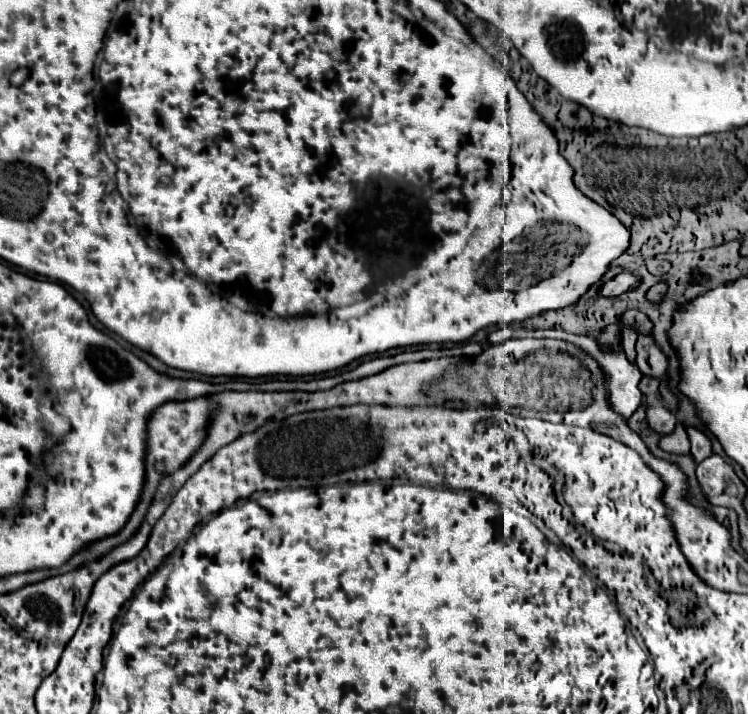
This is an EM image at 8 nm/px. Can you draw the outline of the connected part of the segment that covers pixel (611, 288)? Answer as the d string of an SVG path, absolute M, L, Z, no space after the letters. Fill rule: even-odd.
M622 272L622 274L618 274L616 278L604 282L604 284L600 286L598 294L600 294L600 296L618 296L618 294L626 292L626 290L628 290L632 284L636 284L636 282L638 282L638 278L636 278L634 274Z

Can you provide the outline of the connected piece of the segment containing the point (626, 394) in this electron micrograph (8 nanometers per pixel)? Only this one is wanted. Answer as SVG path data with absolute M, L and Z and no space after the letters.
M500 328L500 330L492 332L492 334L490 334L490 344L502 344L502 342L506 342L506 340L510 340L510 338L526 338L526 336L530 336L530 338L556 338L556 340L566 340L566 342L572 342L572 344L580 346L582 350L586 350L586 354L592 356L592 358L600 364L602 372L606 374L608 406L610 406L618 416L628 418L628 416L640 406L642 394L640 394L640 390L638 390L638 382L640 382L642 374L640 374L640 370L638 370L634 364L630 364L630 362L626 360L624 350L622 350L620 346L614 346L612 352L602 352L600 346L596 344L596 340L594 340L592 336L568 334L568 332L562 332L562 330L512 330L512 328Z

